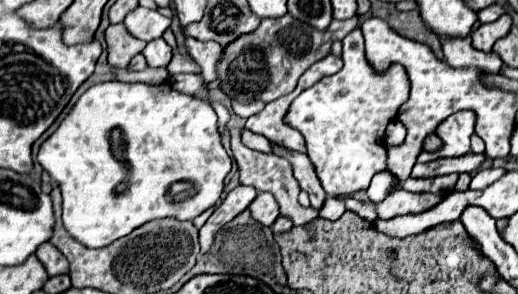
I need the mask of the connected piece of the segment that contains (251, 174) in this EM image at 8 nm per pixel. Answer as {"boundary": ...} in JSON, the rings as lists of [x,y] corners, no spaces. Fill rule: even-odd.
{"boundary":[[[232,128],[229,132],[231,135],[233,158],[235,158],[237,166],[239,166],[239,182],[241,182],[241,184],[247,184],[247,186],[253,186],[253,188],[257,188],[259,192],[261,192],[261,190],[271,192],[271,194],[275,196],[275,200],[279,202],[279,206],[281,206],[281,214],[283,214],[283,216],[279,216],[271,226],[274,234],[289,231],[293,227],[293,224],[295,224],[295,226],[301,226],[301,224],[307,224],[307,222],[311,222],[313,218],[317,218],[317,210],[315,210],[315,208],[303,208],[303,206],[299,204],[297,198],[299,198],[301,188],[299,188],[299,182],[297,182],[295,176],[293,176],[291,164],[289,164],[285,158],[279,158],[279,156],[275,156],[275,154],[265,154],[265,152],[251,150],[251,148],[247,148],[247,146],[241,143],[240,132],[235,132],[235,128]]]}

